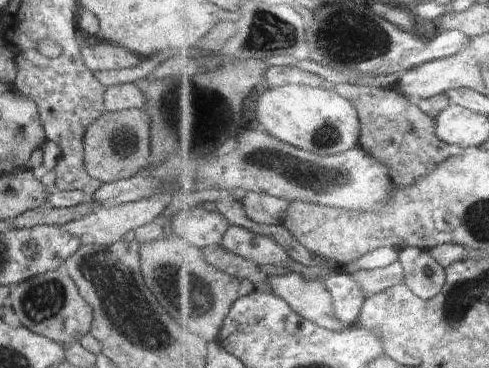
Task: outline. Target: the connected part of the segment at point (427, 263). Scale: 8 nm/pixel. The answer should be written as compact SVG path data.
M420 247L405 248L401 252L400 261L406 271L405 283L410 287L410 290L414 291L414 294L417 294L423 299L430 300L443 292L447 283L447 270L443 264L440 264L440 262L434 258L432 250Z

